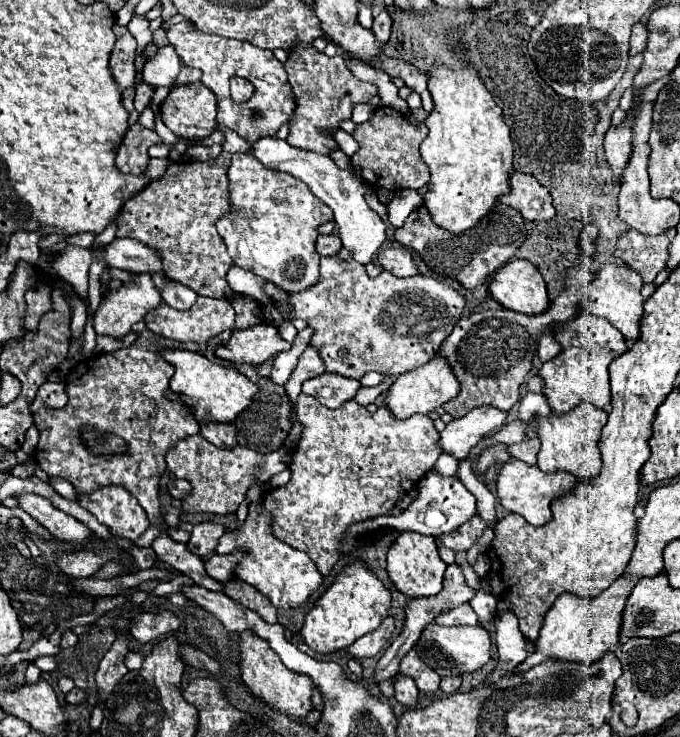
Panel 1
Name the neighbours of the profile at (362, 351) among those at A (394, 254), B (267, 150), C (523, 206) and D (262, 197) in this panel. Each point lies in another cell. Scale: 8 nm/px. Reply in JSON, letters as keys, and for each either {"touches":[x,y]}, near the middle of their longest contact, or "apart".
{"A":{"touches":[399,276]},"B":{"touches":[352,256]},"C":"apart","D":{"touches":[314,284]}}

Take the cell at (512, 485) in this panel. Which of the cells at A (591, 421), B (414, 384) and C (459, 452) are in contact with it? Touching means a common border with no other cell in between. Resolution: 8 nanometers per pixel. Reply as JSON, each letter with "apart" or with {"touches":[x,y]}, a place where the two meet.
{"A":{"touches":[558,471]},"B":"apart","C":"apart"}

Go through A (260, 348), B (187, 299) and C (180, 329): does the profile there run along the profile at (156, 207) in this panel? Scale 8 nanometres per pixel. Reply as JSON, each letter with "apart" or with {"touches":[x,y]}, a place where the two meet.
{"A":{"touches":[250,326]},"B":{"touches":[185,286]},"C":{"touches":[225,300]}}

